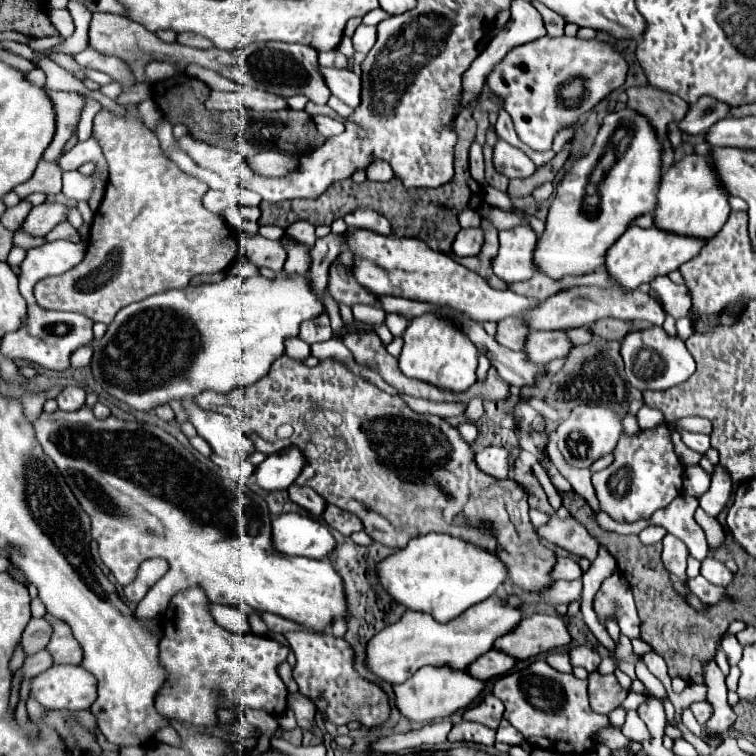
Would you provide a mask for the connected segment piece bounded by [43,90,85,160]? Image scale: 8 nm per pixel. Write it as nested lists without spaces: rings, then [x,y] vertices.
[[[47,90],[47,96],[51,98],[53,108],[55,108],[55,136],[49,144],[49,148],[45,150],[43,158],[45,160],[57,160],[61,156],[65,142],[69,140],[69,136],[77,128],[79,114],[81,114],[85,102],[75,92],[51,92],[51,90]]]

